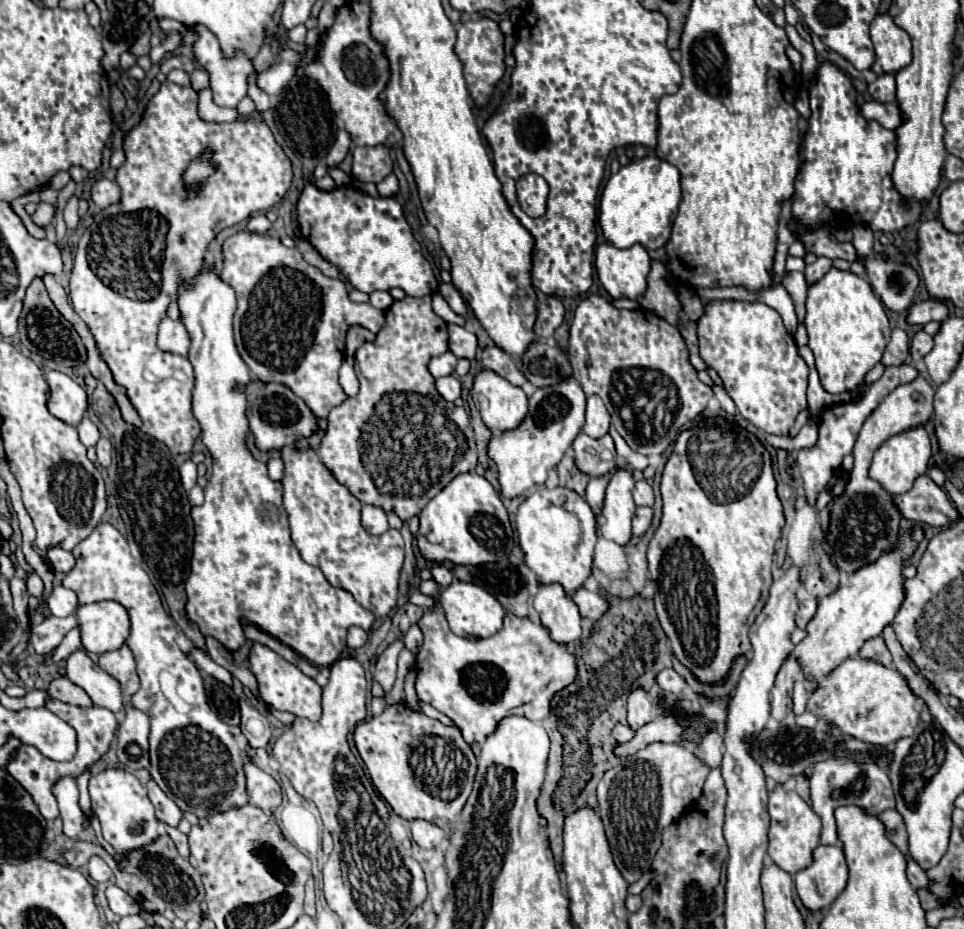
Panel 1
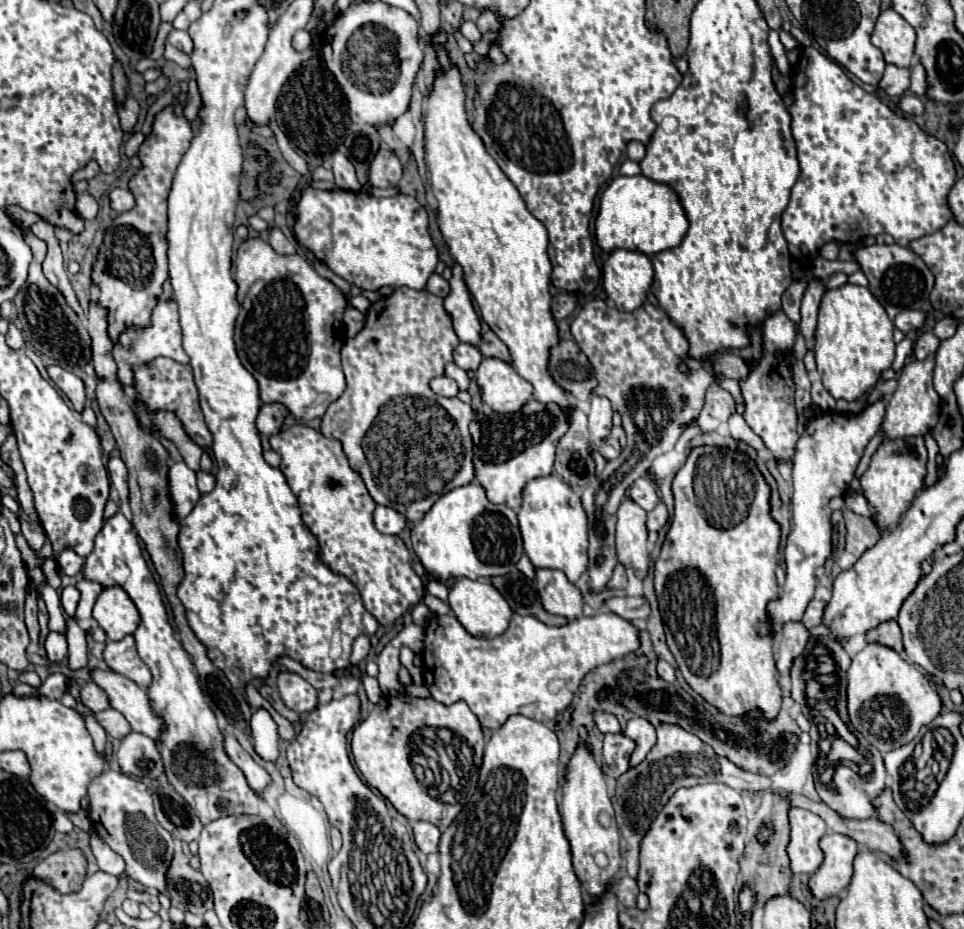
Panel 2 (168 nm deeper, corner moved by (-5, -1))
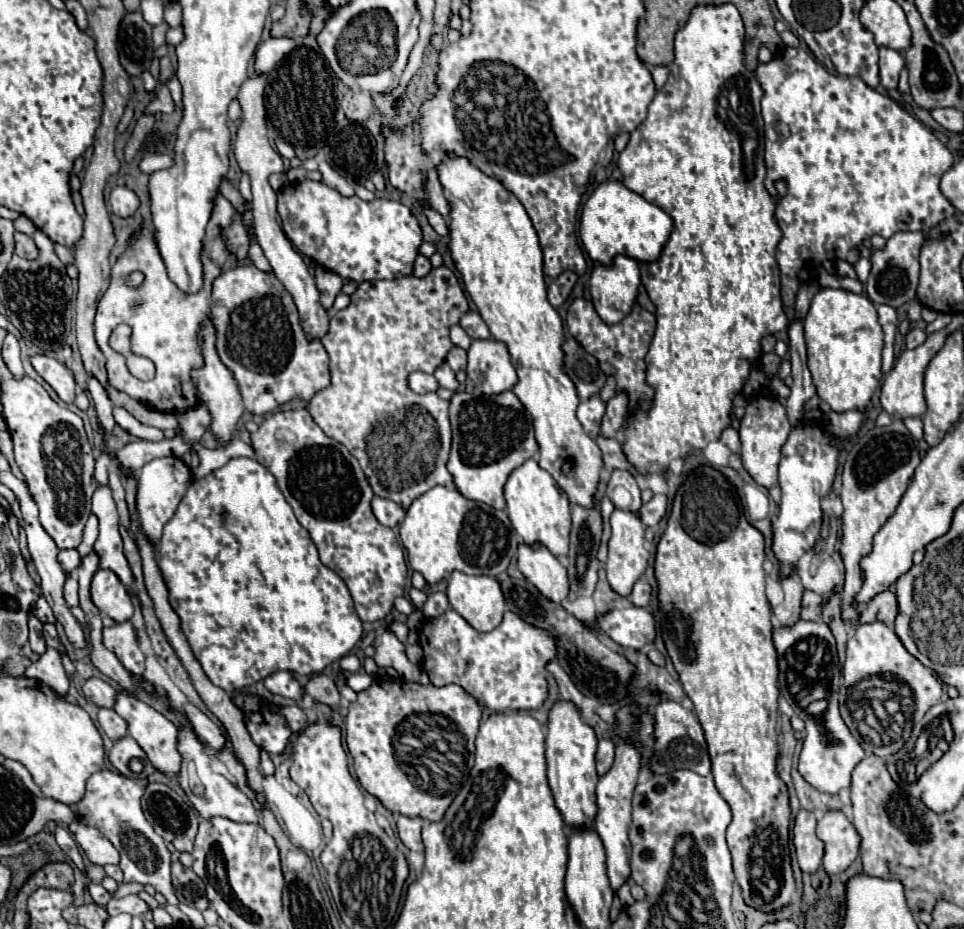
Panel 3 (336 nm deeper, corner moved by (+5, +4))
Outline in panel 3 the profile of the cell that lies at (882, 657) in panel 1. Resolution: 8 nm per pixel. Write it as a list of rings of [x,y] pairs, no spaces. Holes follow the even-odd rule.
[[[884,590],[880,594],[876,594],[876,598],[872,598],[870,602],[862,604],[860,608],[860,622],[886,622],[888,626],[894,626],[894,618],[898,614],[898,602],[896,602],[896,594],[892,590]]]

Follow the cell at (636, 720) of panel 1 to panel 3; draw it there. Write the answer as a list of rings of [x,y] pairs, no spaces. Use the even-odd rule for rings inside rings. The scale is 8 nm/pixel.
[[[618,742],[616,746],[616,758],[614,766],[598,780],[596,786],[596,830],[604,842],[606,848],[606,866],[608,866],[608,878],[612,892],[616,894],[620,886],[632,882],[630,880],[630,842],[628,842],[628,826],[632,824],[632,792],[636,788],[636,780],[640,774],[640,744],[626,744]]]

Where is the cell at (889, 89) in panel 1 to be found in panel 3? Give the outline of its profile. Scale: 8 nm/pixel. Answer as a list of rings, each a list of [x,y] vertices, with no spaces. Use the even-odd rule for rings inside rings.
[[[886,46],[880,48],[880,80],[886,90],[898,88],[900,70],[904,68],[904,58],[896,50],[888,50]]]

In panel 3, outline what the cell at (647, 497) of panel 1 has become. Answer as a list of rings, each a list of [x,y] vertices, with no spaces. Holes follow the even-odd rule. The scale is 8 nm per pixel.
[[[614,470],[614,472],[610,474],[608,484],[606,484],[608,496],[612,494],[614,486],[624,486],[624,488],[630,490],[630,494],[632,494],[632,506],[630,506],[630,512],[638,512],[640,506],[642,506],[642,502],[640,502],[640,488],[638,488],[638,484],[636,484],[634,474],[630,474],[628,470]]]

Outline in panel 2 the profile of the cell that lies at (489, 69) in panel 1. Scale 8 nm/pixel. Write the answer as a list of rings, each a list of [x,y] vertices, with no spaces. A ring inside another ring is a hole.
[[[464,21],[464,23],[460,25],[460,33],[462,33],[470,43],[476,43],[476,41],[482,39],[482,33],[478,31],[478,27],[476,27],[472,21]]]

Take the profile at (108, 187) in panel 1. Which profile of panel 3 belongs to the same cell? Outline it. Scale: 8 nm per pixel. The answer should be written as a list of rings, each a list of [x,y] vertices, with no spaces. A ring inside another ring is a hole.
[[[116,186],[110,192],[108,202],[110,202],[112,212],[116,216],[120,216],[120,218],[130,218],[138,210],[138,206],[140,206],[140,200],[138,200],[136,192],[132,192],[128,188],[122,188],[122,186]]]

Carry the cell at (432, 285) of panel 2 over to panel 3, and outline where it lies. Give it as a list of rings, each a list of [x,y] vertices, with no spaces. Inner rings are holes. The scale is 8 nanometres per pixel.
[[[418,254],[416,262],[414,262],[414,270],[412,270],[412,274],[414,274],[414,276],[418,276],[418,278],[422,278],[422,276],[426,276],[430,270],[432,270],[432,264],[430,264],[430,260],[428,260],[426,256]]]

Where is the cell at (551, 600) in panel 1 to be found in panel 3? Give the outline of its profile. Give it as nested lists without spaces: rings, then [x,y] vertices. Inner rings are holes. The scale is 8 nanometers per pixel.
[[[540,544],[518,546],[518,570],[550,600],[562,602],[568,594],[568,576],[560,560]]]

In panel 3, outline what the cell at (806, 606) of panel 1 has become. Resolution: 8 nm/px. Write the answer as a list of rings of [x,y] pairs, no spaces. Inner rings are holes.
[[[806,590],[804,592],[804,600],[802,600],[802,620],[820,620],[822,616],[822,596],[818,596],[816,592]]]

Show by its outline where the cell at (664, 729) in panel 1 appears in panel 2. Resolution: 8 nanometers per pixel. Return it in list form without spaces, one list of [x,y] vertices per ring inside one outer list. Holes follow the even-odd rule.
[[[626,735],[604,737],[604,771],[608,777],[618,777],[630,767],[630,755],[634,753],[634,741]]]

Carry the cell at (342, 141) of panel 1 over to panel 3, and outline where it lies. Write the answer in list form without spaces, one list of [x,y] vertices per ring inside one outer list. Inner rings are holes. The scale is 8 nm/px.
[[[320,162],[320,168],[318,168],[320,172],[322,172],[322,182],[326,182],[330,188],[334,188],[334,190],[338,190],[340,194],[344,194],[344,196],[354,196],[354,190],[352,190],[352,186],[346,182],[346,178],[342,178],[330,164],[326,164],[326,162]]]

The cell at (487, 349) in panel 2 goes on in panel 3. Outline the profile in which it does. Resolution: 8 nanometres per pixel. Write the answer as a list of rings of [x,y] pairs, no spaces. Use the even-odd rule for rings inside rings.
[[[466,312],[464,318],[460,318],[460,326],[468,332],[468,336],[472,340],[476,340],[476,338],[490,338],[488,326],[486,326],[486,322],[482,320],[482,316],[478,312]]]

